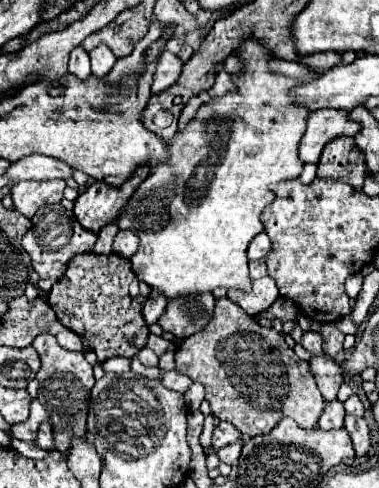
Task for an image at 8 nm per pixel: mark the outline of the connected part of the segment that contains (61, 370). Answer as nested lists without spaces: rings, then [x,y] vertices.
[[[39,335],[33,341],[35,351],[41,357],[41,369],[37,373],[39,387],[39,403],[49,411],[49,423],[53,425],[53,449],[61,451],[63,455],[69,453],[73,437],[85,439],[85,423],[87,423],[87,411],[89,411],[89,395],[95,385],[93,379],[93,367],[85,359],[85,353],[73,353],[59,347],[59,343],[53,339],[53,335]]]

